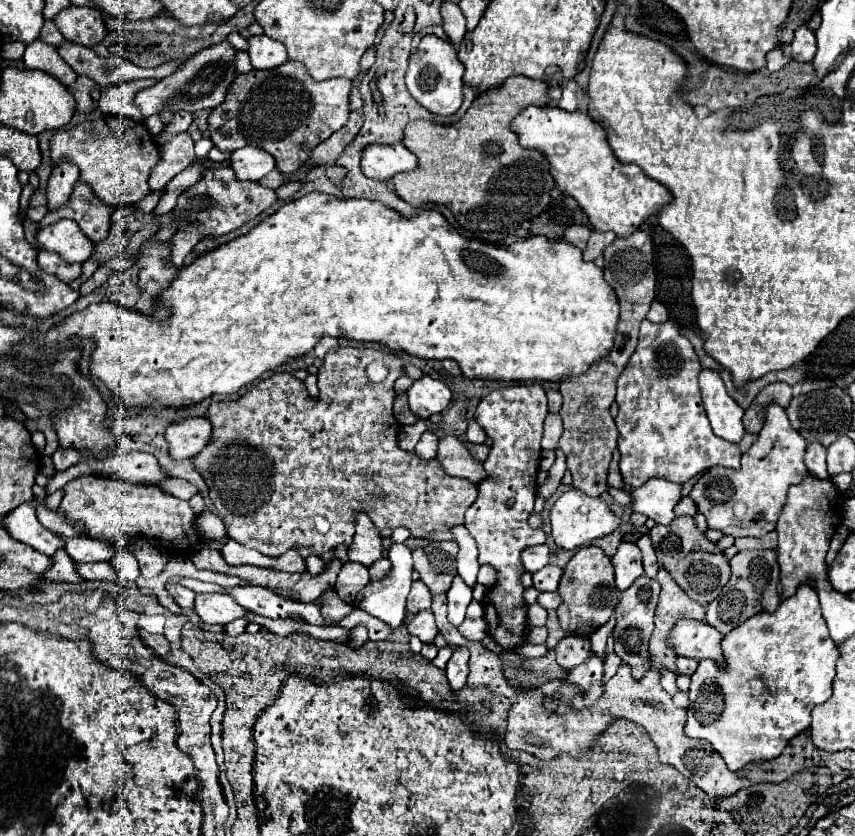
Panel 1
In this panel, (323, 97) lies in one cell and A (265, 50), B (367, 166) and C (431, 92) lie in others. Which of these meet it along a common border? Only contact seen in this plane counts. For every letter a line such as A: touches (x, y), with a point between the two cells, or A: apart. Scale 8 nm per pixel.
A: touches (270, 68)
B: apart
C: apart

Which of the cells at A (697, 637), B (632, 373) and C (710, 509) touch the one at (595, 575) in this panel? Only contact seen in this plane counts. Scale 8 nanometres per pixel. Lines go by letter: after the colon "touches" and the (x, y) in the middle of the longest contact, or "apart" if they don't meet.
A: apart
B: apart
C: apart

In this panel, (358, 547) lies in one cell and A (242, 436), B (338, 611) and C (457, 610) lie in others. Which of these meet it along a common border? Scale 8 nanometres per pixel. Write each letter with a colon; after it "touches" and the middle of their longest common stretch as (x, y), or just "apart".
A: touches (355, 524)
B: apart
C: apart

